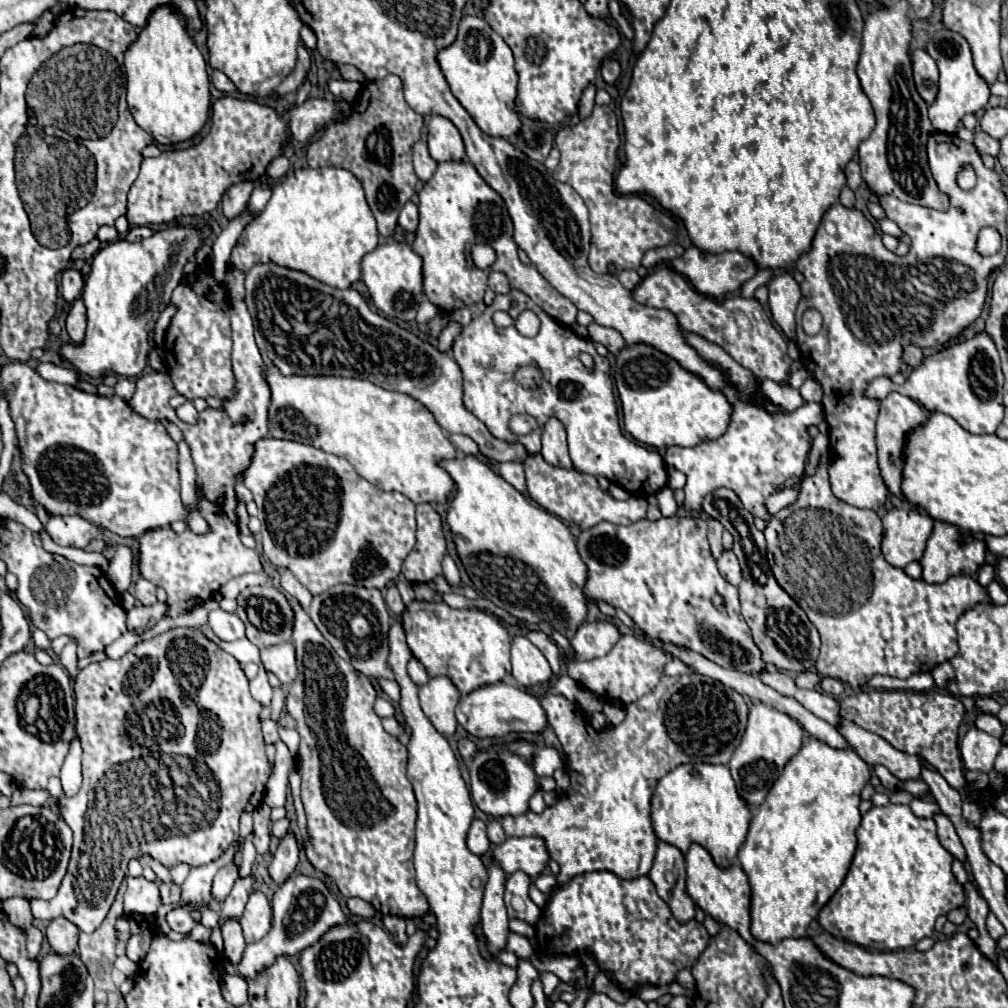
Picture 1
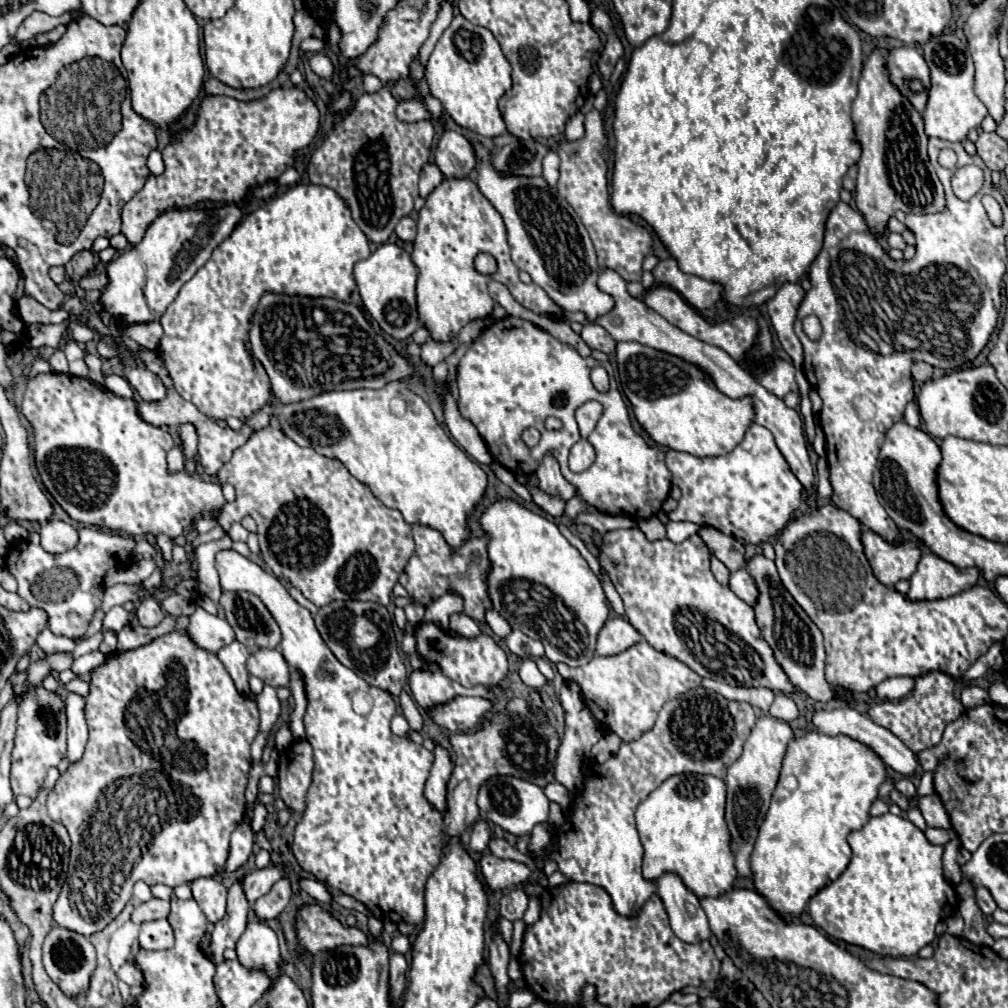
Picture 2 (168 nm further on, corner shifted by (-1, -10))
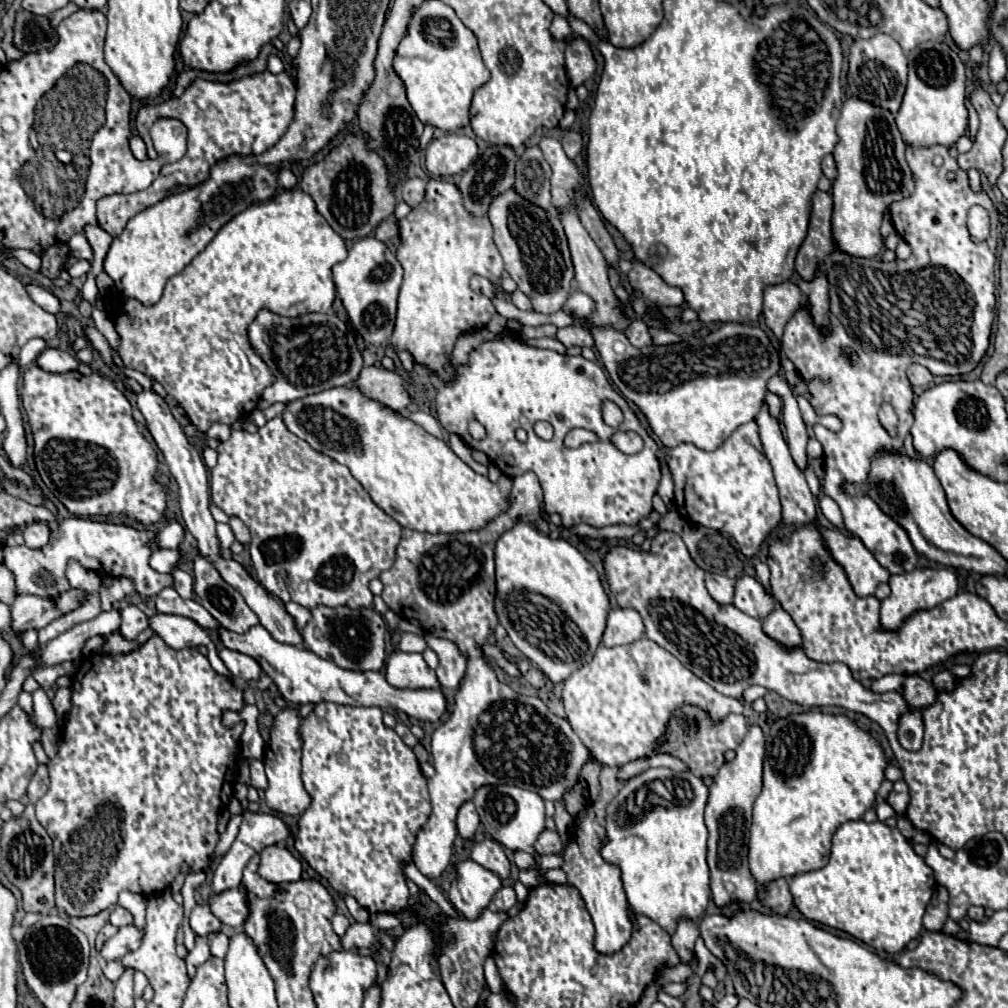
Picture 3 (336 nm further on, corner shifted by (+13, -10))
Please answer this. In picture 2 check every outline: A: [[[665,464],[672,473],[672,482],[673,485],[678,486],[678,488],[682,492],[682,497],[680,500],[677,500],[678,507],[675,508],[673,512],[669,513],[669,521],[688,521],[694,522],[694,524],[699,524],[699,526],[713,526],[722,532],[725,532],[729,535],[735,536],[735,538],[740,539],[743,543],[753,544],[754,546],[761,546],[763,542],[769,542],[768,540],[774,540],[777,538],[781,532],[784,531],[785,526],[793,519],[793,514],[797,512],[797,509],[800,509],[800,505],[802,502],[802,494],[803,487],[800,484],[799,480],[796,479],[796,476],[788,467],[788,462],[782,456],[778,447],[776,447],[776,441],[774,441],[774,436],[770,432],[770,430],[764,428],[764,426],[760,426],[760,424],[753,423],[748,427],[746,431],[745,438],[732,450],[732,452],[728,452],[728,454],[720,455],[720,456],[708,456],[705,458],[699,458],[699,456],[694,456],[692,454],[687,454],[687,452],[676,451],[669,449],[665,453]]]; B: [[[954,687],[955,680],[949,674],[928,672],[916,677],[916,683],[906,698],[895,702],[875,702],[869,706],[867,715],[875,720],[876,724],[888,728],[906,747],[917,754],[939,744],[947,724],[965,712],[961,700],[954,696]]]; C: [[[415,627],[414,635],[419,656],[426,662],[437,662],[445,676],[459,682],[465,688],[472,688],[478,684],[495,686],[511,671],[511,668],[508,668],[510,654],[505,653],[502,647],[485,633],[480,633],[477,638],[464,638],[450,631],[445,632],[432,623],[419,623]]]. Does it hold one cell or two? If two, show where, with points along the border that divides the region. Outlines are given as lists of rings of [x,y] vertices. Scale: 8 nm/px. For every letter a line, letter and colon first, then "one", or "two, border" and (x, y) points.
A: one
B: one
C: one

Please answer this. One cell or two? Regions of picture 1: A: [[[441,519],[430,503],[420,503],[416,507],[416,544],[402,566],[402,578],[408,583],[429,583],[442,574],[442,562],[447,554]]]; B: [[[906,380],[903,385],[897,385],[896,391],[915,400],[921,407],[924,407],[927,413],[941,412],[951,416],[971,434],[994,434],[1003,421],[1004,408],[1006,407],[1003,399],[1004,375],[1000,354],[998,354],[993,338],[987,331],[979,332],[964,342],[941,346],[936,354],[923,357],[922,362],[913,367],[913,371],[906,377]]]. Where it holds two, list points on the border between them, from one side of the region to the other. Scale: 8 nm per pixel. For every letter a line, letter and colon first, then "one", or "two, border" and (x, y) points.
A: one
B: one

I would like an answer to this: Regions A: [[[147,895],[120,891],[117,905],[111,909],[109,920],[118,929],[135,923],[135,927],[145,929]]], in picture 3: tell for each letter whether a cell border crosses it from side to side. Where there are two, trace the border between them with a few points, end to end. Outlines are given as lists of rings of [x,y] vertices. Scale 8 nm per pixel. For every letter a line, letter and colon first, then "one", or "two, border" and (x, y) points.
A: two, border (117, 905), (119, 904), (128, 910), (135, 922)

